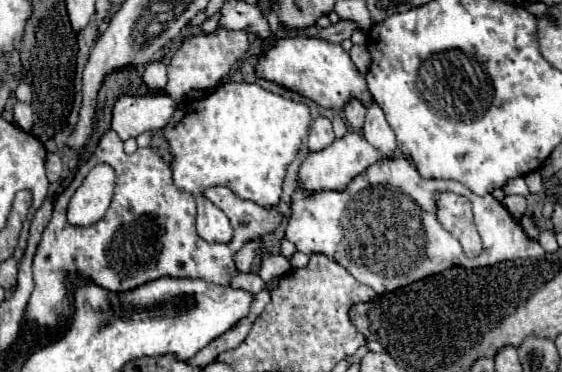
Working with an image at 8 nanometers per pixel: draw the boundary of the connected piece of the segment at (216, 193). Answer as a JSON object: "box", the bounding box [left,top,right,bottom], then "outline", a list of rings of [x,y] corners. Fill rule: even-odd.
{"box":[26,131,282,335],"outline":[[[116,131],[104,133],[92,157],[78,169],[72,183],[58,195],[54,213],[44,227],[42,239],[32,259],[36,287],[26,307],[26,327],[42,335],[56,335],[60,331],[62,317],[68,317],[72,309],[70,293],[66,287],[68,275],[82,275],[98,287],[114,293],[136,289],[164,275],[178,277],[180,269],[182,277],[228,285],[230,279],[238,275],[234,263],[238,249],[256,237],[276,231],[282,223],[282,213],[278,205],[260,207],[248,199],[240,199],[232,189],[220,185],[204,189],[202,195],[218,209],[222,209],[230,219],[234,229],[230,243],[208,243],[196,233],[196,199],[192,193],[186,193],[174,185],[172,167],[158,155],[156,149],[138,147],[132,155],[128,155],[124,153],[122,139],[116,135]],[[100,163],[110,165],[116,173],[112,203],[98,223],[90,227],[70,225],[66,219],[68,201],[88,171]],[[162,185],[166,187],[166,193],[162,193]],[[152,217],[156,217],[156,223],[152,223]]]}

